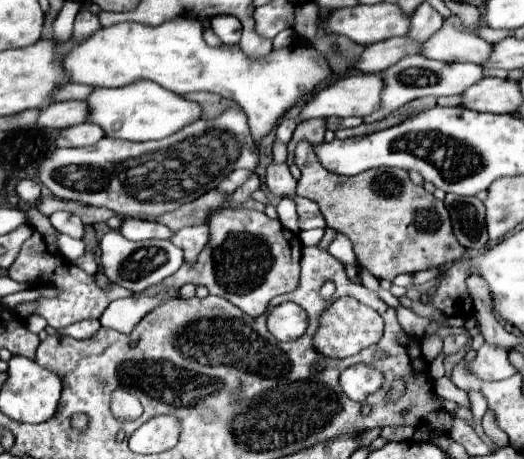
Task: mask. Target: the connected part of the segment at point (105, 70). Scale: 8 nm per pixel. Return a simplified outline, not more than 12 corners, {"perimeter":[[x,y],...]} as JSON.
{"perimeter":[[197,18],[99,28],[69,82],[145,78],[245,110],[255,144],[331,72],[307,42],[253,62]]}

